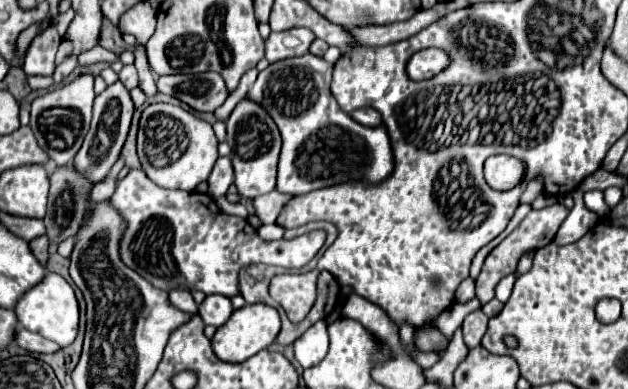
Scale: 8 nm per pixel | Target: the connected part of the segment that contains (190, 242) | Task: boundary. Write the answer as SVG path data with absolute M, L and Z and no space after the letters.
M130 170L126 178L118 182L108 202L126 222L118 244L122 262L152 286L166 292L184 288L188 292L200 290L204 294L232 298L238 294L238 272L242 266L264 262L284 268L302 268L326 240L326 232L314 230L294 240L266 242L244 218L220 212L212 196L160 188L144 170Z

